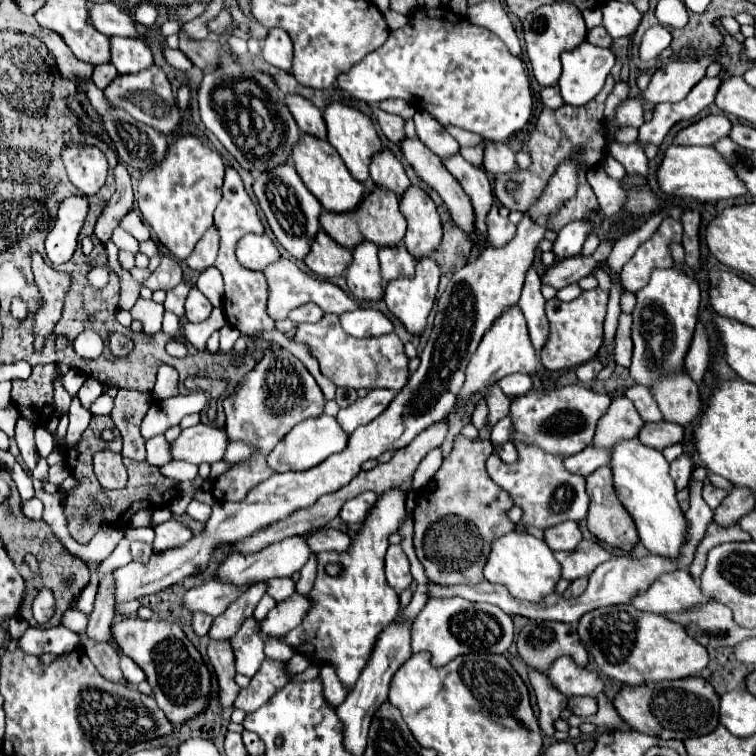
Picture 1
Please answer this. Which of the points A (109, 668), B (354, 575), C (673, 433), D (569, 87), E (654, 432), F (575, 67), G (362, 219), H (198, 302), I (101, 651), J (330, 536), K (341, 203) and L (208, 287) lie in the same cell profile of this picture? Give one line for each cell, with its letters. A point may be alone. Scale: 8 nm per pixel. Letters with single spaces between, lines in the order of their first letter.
A I
B
C E
D F
G
H
J
K
L

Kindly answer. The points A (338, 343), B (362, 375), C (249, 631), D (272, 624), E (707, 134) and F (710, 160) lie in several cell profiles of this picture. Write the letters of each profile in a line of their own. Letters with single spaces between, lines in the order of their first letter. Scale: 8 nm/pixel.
A B
C
D
E
F

